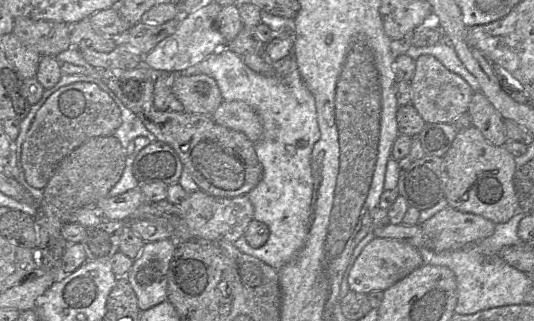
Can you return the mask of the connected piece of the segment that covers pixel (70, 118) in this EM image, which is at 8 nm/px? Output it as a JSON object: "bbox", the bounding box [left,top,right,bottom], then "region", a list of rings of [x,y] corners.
{"bbox":[20,82,120,190],"region":[[[77,82],[60,87],[38,110],[22,144],[20,162],[26,183],[33,188],[43,190],[58,164],[69,153],[91,138],[112,135],[120,124],[120,109],[110,95],[97,84]]]}

